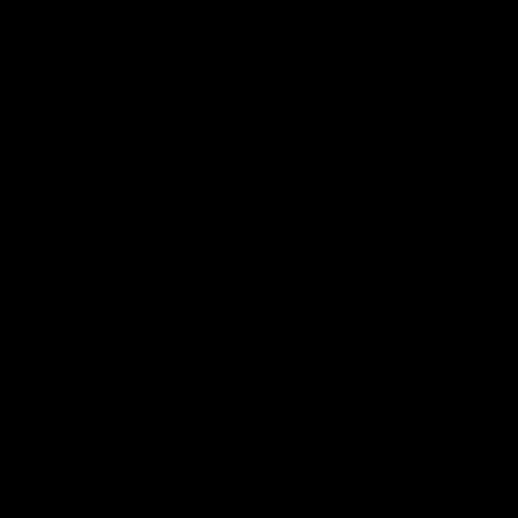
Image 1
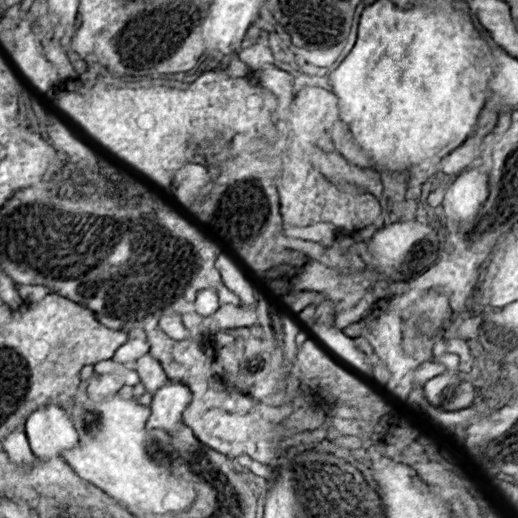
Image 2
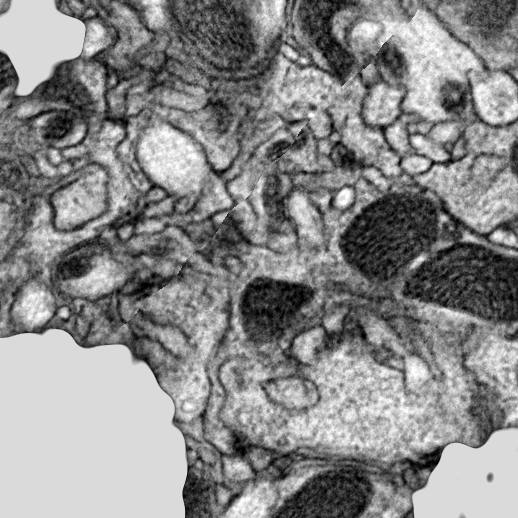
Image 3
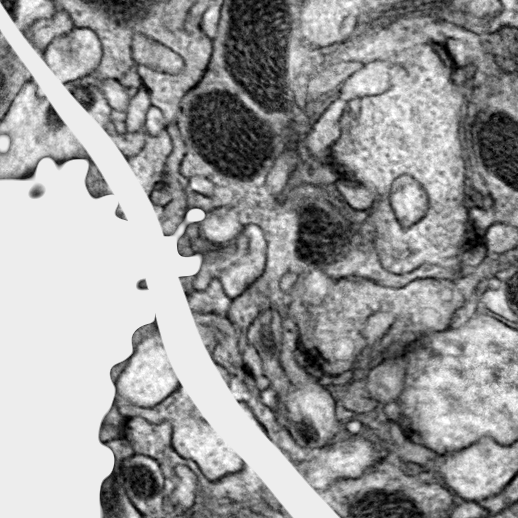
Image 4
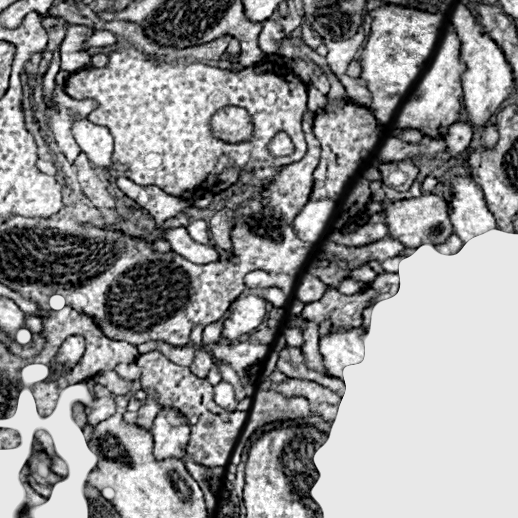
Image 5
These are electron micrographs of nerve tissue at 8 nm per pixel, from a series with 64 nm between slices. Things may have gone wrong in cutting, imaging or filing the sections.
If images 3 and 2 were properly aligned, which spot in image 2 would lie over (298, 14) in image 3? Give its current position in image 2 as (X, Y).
(249, 506)

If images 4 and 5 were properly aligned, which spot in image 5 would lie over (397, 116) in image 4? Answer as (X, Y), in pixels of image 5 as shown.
(139, 127)

